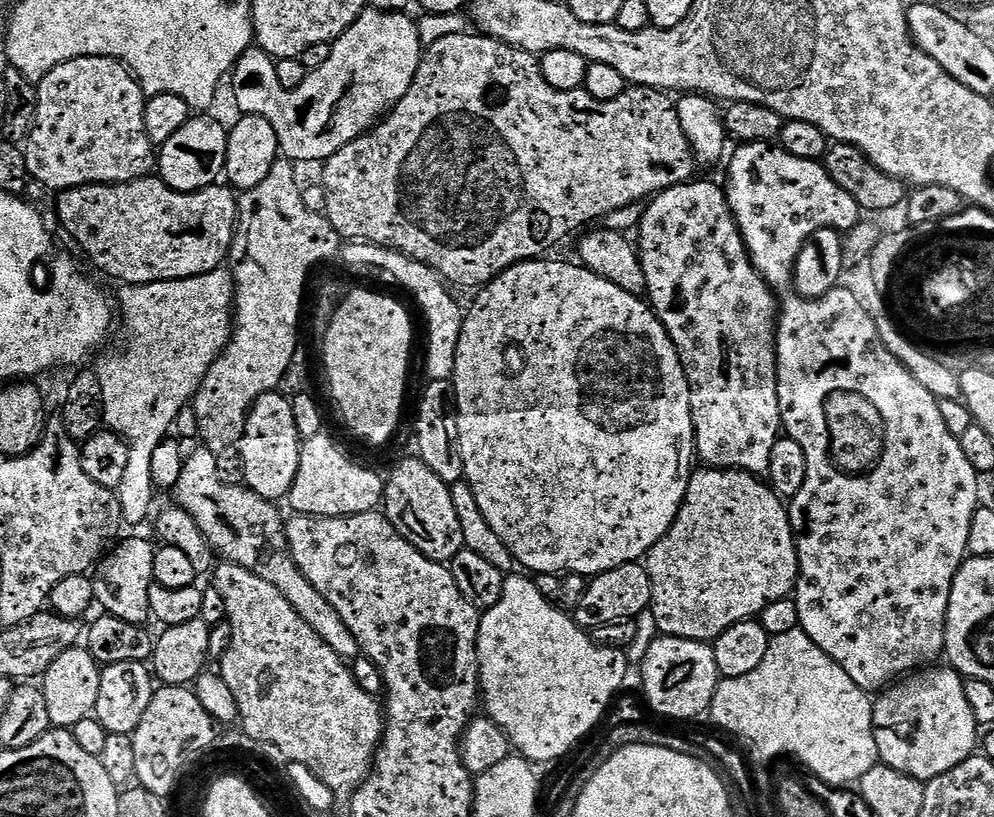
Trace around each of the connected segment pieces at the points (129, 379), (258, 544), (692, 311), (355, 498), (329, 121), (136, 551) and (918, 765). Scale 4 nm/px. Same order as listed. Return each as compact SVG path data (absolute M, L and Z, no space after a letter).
M218 267L210 274L202 274L194 278L186 278L185 280L167 280L166 282L154 282L153 284L125 284L119 290L120 304L118 300L118 312L124 315L124 324L128 327L128 345L121 352L116 352L108 360L108 376L101 375L102 402L104 403L103 423L107 425L111 431L116 432L122 439L128 443L130 450L130 466L126 466L126 478L122 478L118 495L120 497L120 505L124 511L124 524L140 524L152 512L152 495L158 492L155 484L152 483L152 475L150 474L150 460L154 458L154 450L158 450L158 446L162 441L169 439L172 423L180 416L183 408L189 407L190 401L195 397L196 391L200 389L201 382L206 378L206 374L210 370L212 364L220 357L225 348L228 347L228 341L232 339L232 329L234 327L234 305L236 302L236 282L231 271L224 272L223 267Z
M203 446L197 448L197 452L193 456L191 453L184 461L182 478L178 478L174 489L175 503L193 516L217 557L223 558L227 563L253 569L262 578L266 578L266 582L278 586L278 590L290 602L290 606L294 606L294 610L298 610L298 614L302 614L302 618L314 630L314 634L318 634L318 638L322 638L322 642L326 646L330 646L330 650L343 656L345 661L355 661L361 655L358 638L354 638L350 626L346 626L346 622L342 622L338 610L334 610L334 606L330 606L328 599L317 590L316 586L310 582L310 578L306 578L296 565L292 557L292 549L288 546L285 517L280 517L280 512L276 509L279 507L273 501L254 494L247 486L222 482L222 478L218 474L217 453Z
M693 178L688 181L687 184L676 184L672 188L668 188L665 192L657 192L656 195L647 203L644 210L644 217L640 223L638 229L639 255L642 264L642 270L645 271L646 282L648 283L648 291L646 293L647 299L650 301L650 307L653 312L656 313L656 317L662 322L662 326L668 332L668 337L674 342L674 346L678 350L680 355L680 361L684 363L684 370L688 374L688 382L694 389L694 415L696 417L696 451L699 459L703 461L707 467L710 468L739 468L744 472L751 472L753 474L767 473L770 466L770 456L774 450L774 446L782 439L782 425L784 423L784 415L780 409L780 378L776 372L776 332L778 325L778 296L774 291L771 284L760 275L755 265L752 262L752 257L748 253L748 247L744 244L744 236L740 233L740 227L736 224L736 215L732 212L731 206L728 204L728 194L723 187L720 188L716 184L711 184L708 180L699 180L699 178Z
M321 434L310 437L303 441L300 450L300 466L298 474L294 480L294 486L290 493L292 500L292 512L302 516L353 516L370 512L381 507L384 499L384 485L386 483L383 475L379 476L372 468L367 468L364 464L359 464L356 460L351 460L328 434Z
M367 8L363 14L356 19L346 31L339 36L339 38L331 43L330 57L326 58L322 66L311 69L306 75L299 89L288 89L282 86L282 82L279 81L278 72L276 70L277 63L271 56L265 54L259 46L253 46L248 48L247 51L240 56L240 60L237 62L233 69L230 85L236 92L236 97L240 105L240 110L243 115L247 116L260 116L266 118L274 127L275 136L279 138L279 146L283 157L296 164L302 164L302 162L317 162L322 164L325 160L328 160L334 154L338 152L343 146L348 145L350 142L363 136L368 131L376 126L381 118L392 108L396 106L398 101L401 100L413 84L413 80L417 74L417 68L420 65L421 58L424 53L424 43L420 37L420 29L417 21L408 17L407 13L398 12L384 12L373 8Z
M134 536L124 541L120 546L119 544L113 549L110 555L107 555L102 560L95 571L93 577L93 584L95 586L95 603L103 607L101 608L107 615L122 618L124 622L131 624L145 625L151 619L150 612L150 590L154 583L153 570L154 560L156 558L155 543L151 543L146 538Z
M951 666L943 667L920 670L893 683L875 697L872 705L879 763L921 782L946 774L978 748L978 725L970 714L970 702L966 702L965 677Z

